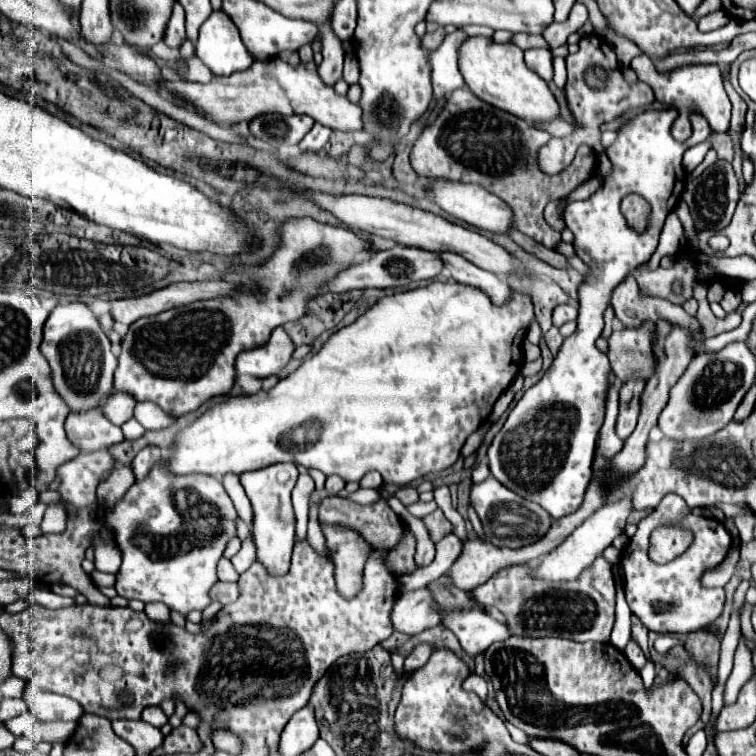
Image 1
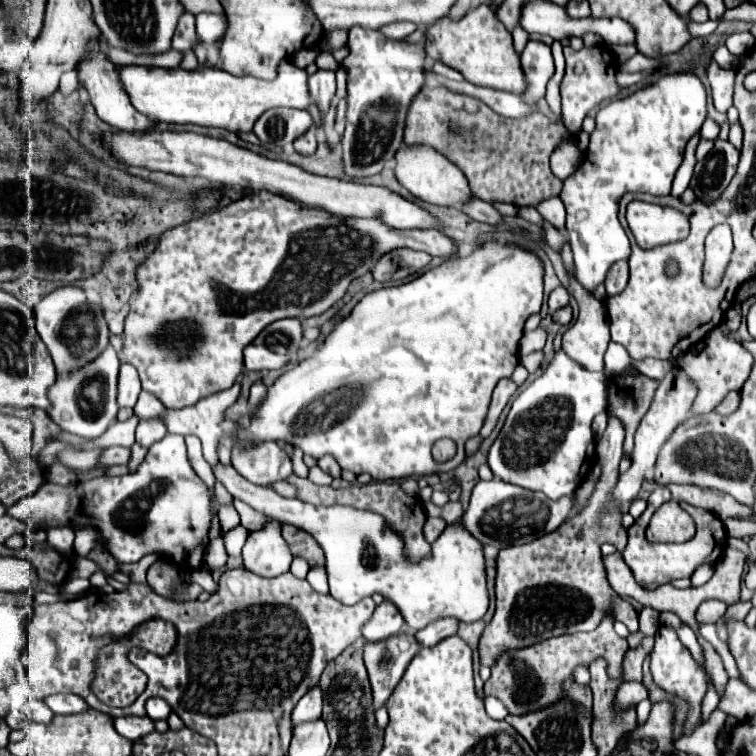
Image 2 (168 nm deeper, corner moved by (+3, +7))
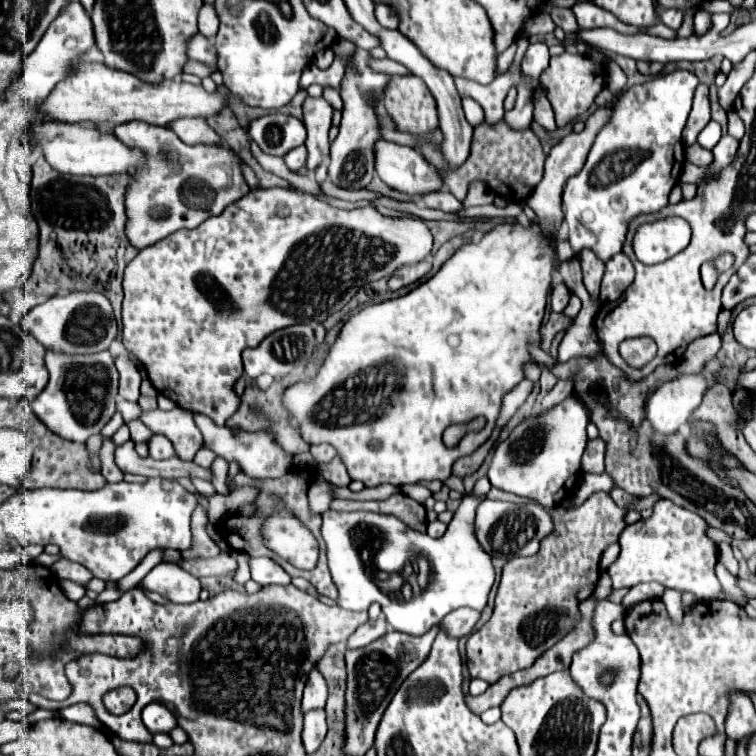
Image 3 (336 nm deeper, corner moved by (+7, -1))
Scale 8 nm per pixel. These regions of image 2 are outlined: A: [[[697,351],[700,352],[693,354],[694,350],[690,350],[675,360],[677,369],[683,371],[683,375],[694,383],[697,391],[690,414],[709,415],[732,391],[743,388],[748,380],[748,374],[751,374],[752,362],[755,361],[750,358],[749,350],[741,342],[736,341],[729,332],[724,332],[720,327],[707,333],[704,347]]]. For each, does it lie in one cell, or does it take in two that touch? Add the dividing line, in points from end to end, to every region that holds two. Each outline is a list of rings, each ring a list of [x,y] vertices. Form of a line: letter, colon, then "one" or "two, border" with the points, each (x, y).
A: one

